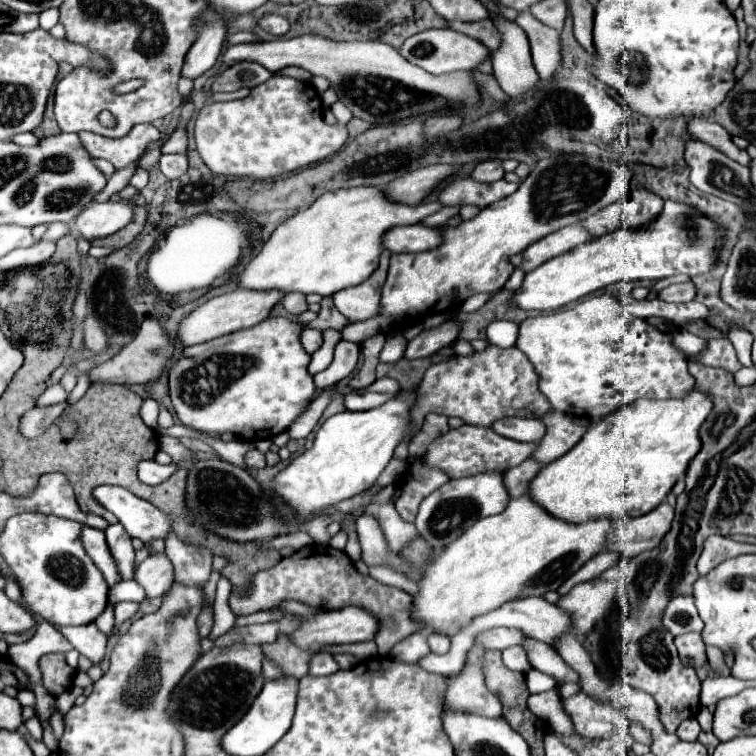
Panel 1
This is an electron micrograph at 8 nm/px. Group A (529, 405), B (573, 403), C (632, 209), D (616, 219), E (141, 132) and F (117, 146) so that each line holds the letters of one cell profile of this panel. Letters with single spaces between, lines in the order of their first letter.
A
B
C
D
E F

